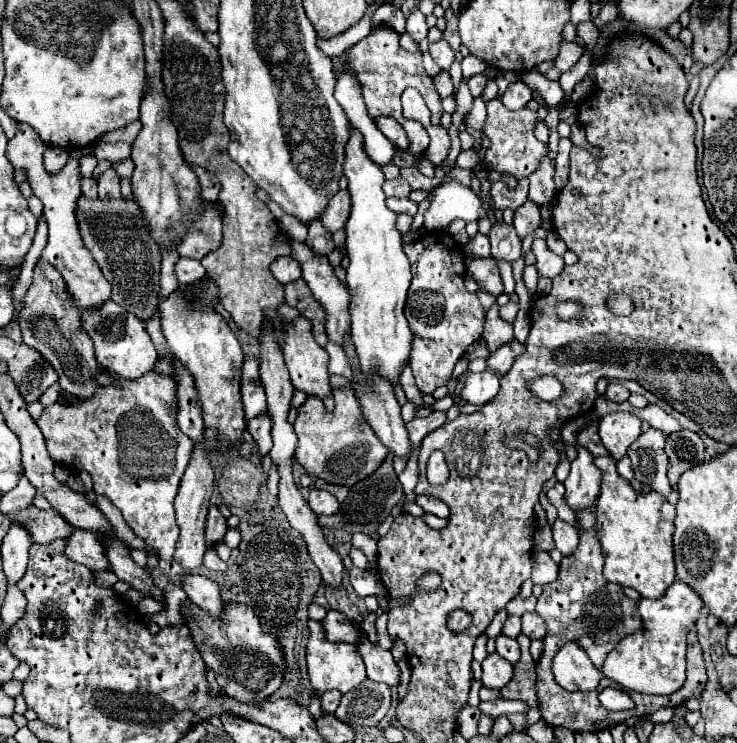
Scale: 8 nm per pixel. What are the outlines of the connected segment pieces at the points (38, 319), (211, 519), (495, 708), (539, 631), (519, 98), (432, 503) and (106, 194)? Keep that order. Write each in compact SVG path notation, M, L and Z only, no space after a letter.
M39 258L35 264L33 284L29 286L21 308L19 308L19 328L23 334L23 344L29 348L35 348L43 354L45 360L53 364L53 368L59 374L59 386L79 398L89 398L97 390L97 360L95 360L95 348L91 346L89 334L83 334L79 330L79 310L75 310L75 304L71 302L71 294L67 290L67 282L47 262Z
M211 506L207 522L205 522L205 540L207 540L207 546L213 548L217 542L221 542L225 532L227 532L225 518L219 514L219 510L215 506Z
M498 698L493 701L482 701L479 705L482 713L496 719L500 715L523 713L528 711L528 705L520 700L505 700Z
M525 612L521 616L521 630L531 640L541 640L547 634L547 630L543 626L543 620L541 620L541 616L537 612Z
M513 82L513 84L509 84L509 88L507 88L507 92L503 94L501 102L503 102L509 110L519 110L519 108L523 108L531 98L533 98L533 96L531 96L531 90L529 90L523 82Z
M417 496L415 502L429 514L435 514L439 518L447 518L449 516L449 506L443 502L443 500L437 500L437 498L431 498L431 496Z
M113 168L99 174L99 196L101 198L121 198L121 178Z

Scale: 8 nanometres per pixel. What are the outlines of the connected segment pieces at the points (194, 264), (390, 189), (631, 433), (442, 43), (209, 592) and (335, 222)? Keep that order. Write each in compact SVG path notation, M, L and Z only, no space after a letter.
M179 258L179 262L175 264L175 274L179 284L195 284L207 276L201 262L193 258Z
M395 178L395 180L385 180L383 184L383 192L387 196L395 196L395 198L407 198L411 192L411 186L403 180L403 178Z
M629 412L607 414L599 422L599 436L609 454L619 460L627 454L627 448L639 438L641 420Z
M441 38L439 42L433 42L429 44L429 54L433 56L433 60L443 68L443 70L449 70L449 66L453 64L455 60L455 52L451 50L449 42L445 38Z
M183 572L181 574L181 588L187 592L191 602L209 610L211 614L219 614L223 610L221 596L219 596L219 586L209 576Z
M339 190L333 200L327 204L323 216L319 218L319 222L329 230L329 232L335 232L335 230L341 230L343 228L343 222L347 222L347 214L351 212L351 196L347 194L347 190Z

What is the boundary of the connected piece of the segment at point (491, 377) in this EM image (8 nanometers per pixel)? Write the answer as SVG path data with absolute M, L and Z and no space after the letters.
M485 370L485 372L467 374L463 390L461 390L461 398L467 404L483 406L489 400L493 400L497 392L499 392L499 378L495 374L491 374L489 370Z

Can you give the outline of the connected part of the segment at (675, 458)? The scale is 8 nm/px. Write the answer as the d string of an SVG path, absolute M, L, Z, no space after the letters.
M681 430L681 432L669 434L665 452L669 456L669 482L673 488L677 486L679 476L685 470L707 460L703 440L699 438L699 434L691 432L691 430Z

